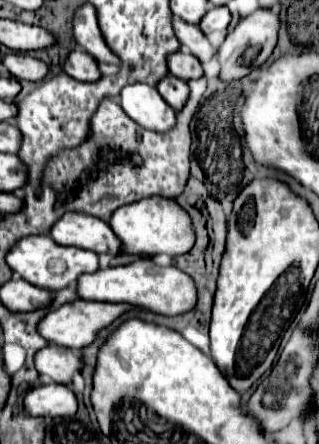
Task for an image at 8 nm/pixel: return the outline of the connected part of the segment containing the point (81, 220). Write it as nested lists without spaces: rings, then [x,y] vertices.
[[[67,211],[59,221],[55,221],[49,235],[61,245],[73,245],[107,255],[119,253],[119,239],[111,231],[109,223],[87,213]]]

